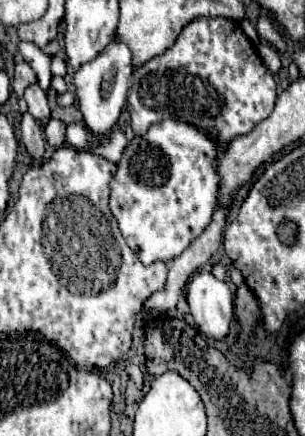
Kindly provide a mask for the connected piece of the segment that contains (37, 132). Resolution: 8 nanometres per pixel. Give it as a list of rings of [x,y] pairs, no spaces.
[[[28,111],[22,115],[20,131],[22,131],[22,143],[26,145],[26,151],[36,161],[40,161],[42,155],[44,155],[44,149],[46,149],[46,137],[44,137],[44,131],[38,125],[38,121]]]

